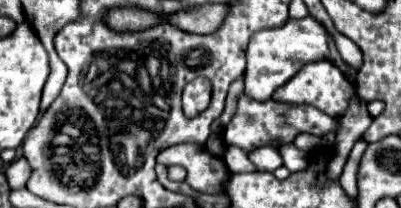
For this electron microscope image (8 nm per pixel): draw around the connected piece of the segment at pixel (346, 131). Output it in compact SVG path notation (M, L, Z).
M355 96L351 100L351 106L347 106L347 114L343 114L343 118L339 120L341 126L339 126L339 134L337 134L337 140L335 140L335 154L337 156L329 162L329 170L327 170L327 174L331 174L331 178L341 176L353 144L369 128L371 120L373 118L367 112L367 104L359 96Z

